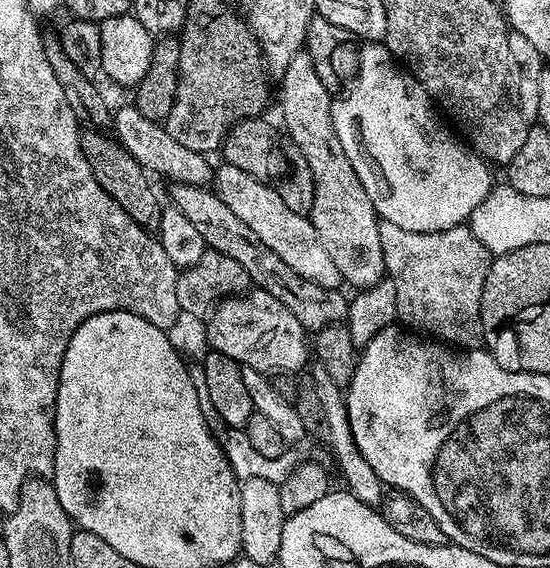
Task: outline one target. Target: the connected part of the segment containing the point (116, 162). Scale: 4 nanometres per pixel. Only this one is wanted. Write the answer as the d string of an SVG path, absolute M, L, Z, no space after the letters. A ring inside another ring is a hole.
M81 129L80 143L82 152L90 164L90 172L94 172L94 180L98 180L98 184L102 184L102 188L106 188L106 192L111 198L118 200L120 207L138 225L143 226L149 232L159 231L162 202L156 199L156 190L148 183L149 175L144 167L138 164L138 160L134 160L134 156L130 156L130 152L126 152L124 145L117 142L111 133L105 132L103 129Z

